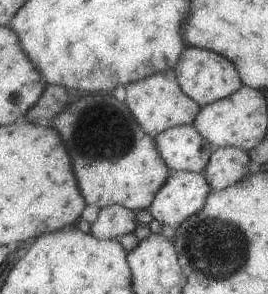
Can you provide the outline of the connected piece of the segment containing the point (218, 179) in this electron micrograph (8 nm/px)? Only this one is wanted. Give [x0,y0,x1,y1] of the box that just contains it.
[203,147,251,190]

